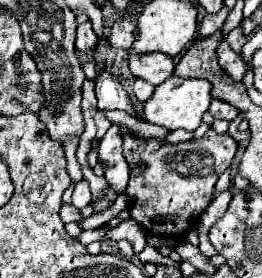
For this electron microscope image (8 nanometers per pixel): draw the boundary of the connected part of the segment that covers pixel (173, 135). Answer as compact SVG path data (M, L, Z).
M178 129L175 131L170 131L165 137L166 142L169 144L177 144L183 141L188 141L193 138L193 133L185 131L183 129Z

